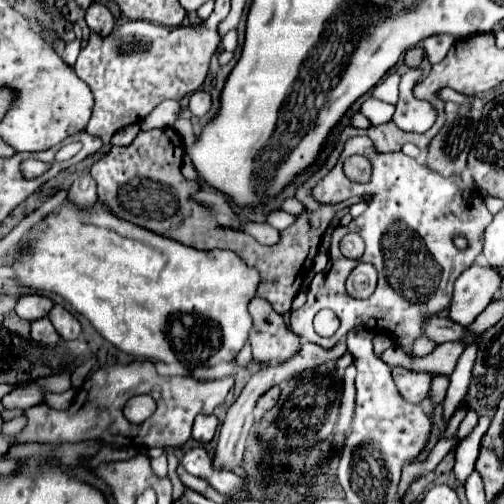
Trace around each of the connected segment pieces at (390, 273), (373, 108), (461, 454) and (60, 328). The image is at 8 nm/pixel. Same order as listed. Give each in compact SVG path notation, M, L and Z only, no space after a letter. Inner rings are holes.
M353 136L345 142L337 164L315 184L311 196L325 204L353 196L365 196L367 210L349 226L341 226L341 230L335 230L331 234L331 266L323 276L317 274L317 280L313 278L307 290L307 302L301 308L291 310L291 332L295 332L301 342L315 342L323 348L333 348L345 336L345 332L351 330L351 326L365 324L373 328L385 328L395 338L401 338L403 350L411 354L413 340L423 336L423 320L431 314L437 314L439 310L445 310L451 302L451 290L447 290L451 272L467 270L481 254L483 230L493 220L493 216L481 202L481 194L467 186L459 176L443 178L441 174L415 162L403 152L379 154L367 136ZM351 154L363 154L373 164L371 182L353 182L345 176L343 160ZM345 232L359 232L365 240L367 248L359 260L345 258L339 252L339 238L343 238ZM457 234L469 240L465 250L459 250L453 244L453 238ZM359 262L373 264L379 274L375 292L365 300L351 298L345 290L347 274L351 274L351 270ZM323 308L333 310L341 320L339 330L331 338L321 338L313 330L313 316Z
M367 98L359 112L373 124L373 126L379 126L379 124L385 124L391 120L393 112L395 112L395 106L393 104L387 104L383 100L377 100L377 98Z
M481 416L477 428L475 428L467 438L463 438L463 440L457 444L457 448L455 448L455 470L453 470L453 472L455 472L455 476L457 476L457 480L459 480L461 484L465 484L467 476L469 476L469 474L473 472L473 468L475 468L475 460L477 460L477 456L479 456L479 444L481 444L483 434L485 434L487 428L489 428L489 422L491 422L489 416Z
M53 306L51 314L49 314L49 320L53 322L55 330L59 332L59 336L63 340L75 340L75 338L81 336L79 320L71 312L67 312L63 306Z

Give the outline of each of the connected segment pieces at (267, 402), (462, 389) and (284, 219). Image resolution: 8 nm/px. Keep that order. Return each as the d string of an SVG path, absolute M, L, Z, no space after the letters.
M275 386L275 388L271 388L269 392L265 392L261 398L259 398L259 402L257 402L257 406L261 408L261 410L271 410L275 404L277 404L277 400L279 400L279 386Z
M469 344L465 348L465 352L461 354L461 358L457 360L457 366L451 374L451 384L449 384L449 390L447 390L447 396L445 396L445 410L443 410L445 420L449 420L453 416L455 406L463 400L463 396L467 392L475 358L477 358L477 344Z
M271 210L271 212L267 214L267 224L271 224L271 226L277 228L277 230L287 228L293 220L295 220L295 216L291 216L291 214L283 212L283 210Z

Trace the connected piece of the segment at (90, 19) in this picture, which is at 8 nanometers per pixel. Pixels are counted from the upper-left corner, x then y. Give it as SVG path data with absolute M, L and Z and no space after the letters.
M93 4L85 12L85 22L95 34L101 34L101 36L109 36L113 32L113 28L115 28L113 14L103 4Z

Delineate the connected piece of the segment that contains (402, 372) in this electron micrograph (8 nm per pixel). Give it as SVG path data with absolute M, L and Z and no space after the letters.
M393 368L393 380L407 402L421 402L431 384L431 374L427 372L411 372L405 368Z

